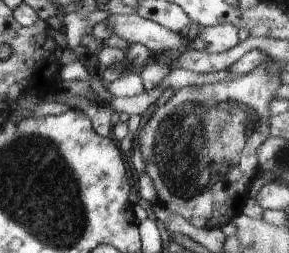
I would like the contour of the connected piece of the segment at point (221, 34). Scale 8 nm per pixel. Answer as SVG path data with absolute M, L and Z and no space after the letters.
M231 23L205 27L186 49L205 51L206 53L223 52L239 43L238 28Z

